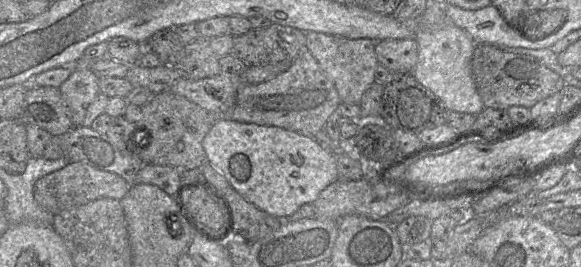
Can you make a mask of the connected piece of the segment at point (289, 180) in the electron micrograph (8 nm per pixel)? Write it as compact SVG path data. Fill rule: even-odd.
M214 119L202 141L207 162L217 169L247 201L280 219L288 219L302 205L312 204L319 194L338 179L336 153L322 146L312 136L304 136L275 126Z

